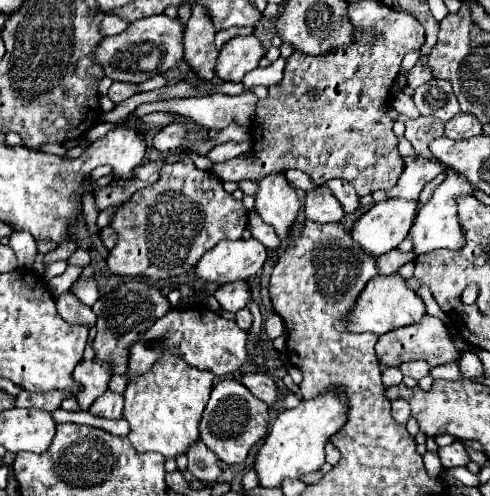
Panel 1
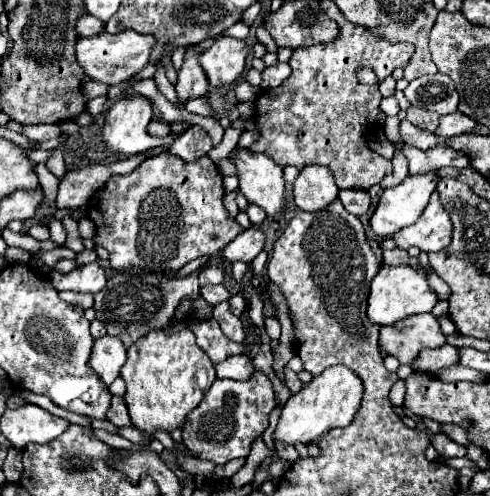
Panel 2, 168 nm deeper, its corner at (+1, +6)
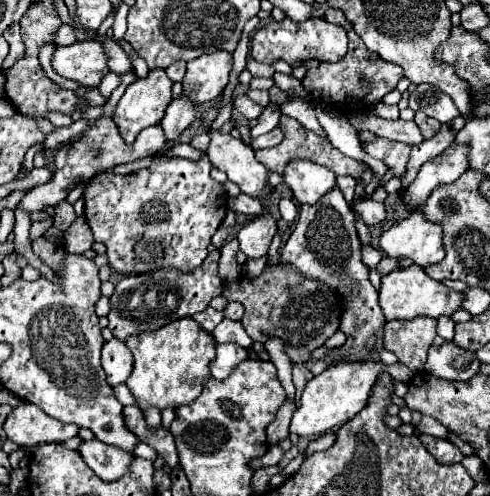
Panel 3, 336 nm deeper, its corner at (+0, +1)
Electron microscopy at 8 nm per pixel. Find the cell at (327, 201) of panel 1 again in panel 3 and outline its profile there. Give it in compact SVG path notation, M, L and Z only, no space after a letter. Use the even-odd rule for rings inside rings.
M295 159L293 163L289 163L283 171L283 179L291 187L295 199L309 205L317 203L335 185L333 171L303 159Z

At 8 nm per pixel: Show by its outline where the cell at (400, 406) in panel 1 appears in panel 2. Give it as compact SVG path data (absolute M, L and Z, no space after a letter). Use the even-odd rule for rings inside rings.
M398 380L392 390L390 390L390 402L392 406L402 406L404 404L404 392L406 392L406 386L402 380Z

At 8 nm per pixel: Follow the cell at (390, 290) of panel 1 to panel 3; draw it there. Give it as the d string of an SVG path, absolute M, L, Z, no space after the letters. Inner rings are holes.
M409 265L405 269L395 269L393 273L385 275L381 279L381 293L379 293L379 305L383 309L383 315L387 321L393 319L413 319L419 315L437 319L439 315L451 317L457 309L461 309L463 293L453 291L445 287L439 281L433 281L427 277L427 273L419 265Z

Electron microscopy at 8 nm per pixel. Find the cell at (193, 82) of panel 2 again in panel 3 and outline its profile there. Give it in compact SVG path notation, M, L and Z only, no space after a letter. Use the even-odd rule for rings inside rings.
M185 95L173 99L165 111L165 117L159 121L167 143L175 143L175 139L193 123L195 115L197 115L197 105L189 103Z

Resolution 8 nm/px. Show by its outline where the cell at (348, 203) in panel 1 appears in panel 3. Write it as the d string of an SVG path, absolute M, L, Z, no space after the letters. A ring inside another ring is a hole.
M365 197L363 201L359 201L357 205L355 205L355 209L357 209L357 213L363 217L363 221L367 223L367 225L377 225L377 223L381 223L383 219L385 219L385 205L383 203L379 203L379 201L375 201L375 199L371 199L371 197Z

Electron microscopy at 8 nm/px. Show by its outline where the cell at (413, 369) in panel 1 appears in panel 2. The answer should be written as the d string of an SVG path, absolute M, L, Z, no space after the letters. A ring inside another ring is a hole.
M444 344L440 348L434 350L422 350L416 358L416 362L412 362L412 370L420 370L420 372L428 372L428 374L436 374L442 368L448 368L452 364L458 364L458 348Z

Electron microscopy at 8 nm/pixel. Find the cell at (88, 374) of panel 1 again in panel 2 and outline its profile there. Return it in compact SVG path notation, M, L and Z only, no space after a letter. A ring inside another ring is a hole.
M106 334L94 342L88 366L92 366L92 370L102 378L102 382L110 386L118 378L124 362L126 362L124 344L120 344L120 338Z

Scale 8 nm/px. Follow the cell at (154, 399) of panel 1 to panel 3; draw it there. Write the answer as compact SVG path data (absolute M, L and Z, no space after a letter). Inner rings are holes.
M175 319L157 331L131 335L125 343L135 357L135 369L127 379L127 387L137 397L141 409L151 405L157 409L175 409L179 405L193 403L201 393L205 379L211 377L209 363L215 357L215 339L193 319Z

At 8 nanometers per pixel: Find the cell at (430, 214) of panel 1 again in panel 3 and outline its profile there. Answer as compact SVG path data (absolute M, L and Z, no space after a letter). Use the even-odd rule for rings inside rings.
M417 211L387 229L379 239L379 249L393 259L411 259L423 269L445 257L441 227Z

